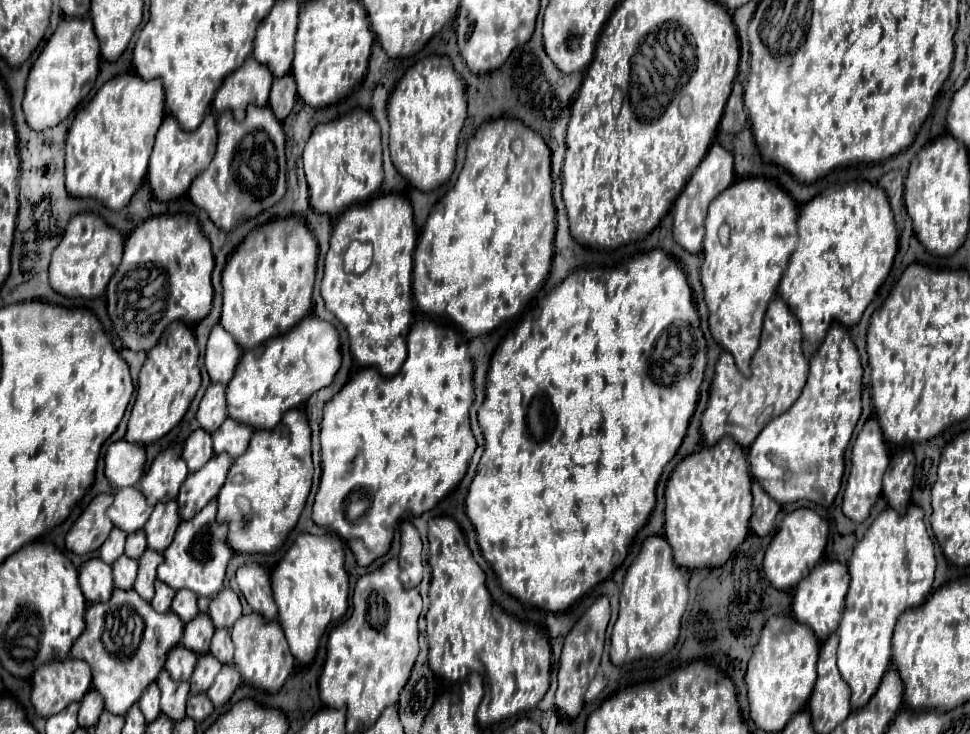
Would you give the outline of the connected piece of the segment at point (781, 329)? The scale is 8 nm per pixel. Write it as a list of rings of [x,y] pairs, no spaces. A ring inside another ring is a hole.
[[[776,296],[766,310],[760,346],[750,362],[750,376],[740,374],[734,358],[722,352],[710,386],[708,406],[702,414],[702,432],[708,446],[722,436],[732,436],[740,446],[750,446],[756,436],[778,416],[782,416],[800,396],[808,378],[808,362],[802,354],[802,330],[792,308]]]

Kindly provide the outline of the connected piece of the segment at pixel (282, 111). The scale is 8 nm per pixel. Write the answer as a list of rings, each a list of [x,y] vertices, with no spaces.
[[[292,74],[274,78],[272,88],[270,88],[268,106],[272,108],[276,118],[284,120],[290,114],[290,110],[294,108],[296,100],[298,100],[298,94],[296,94],[296,82],[294,82]]]

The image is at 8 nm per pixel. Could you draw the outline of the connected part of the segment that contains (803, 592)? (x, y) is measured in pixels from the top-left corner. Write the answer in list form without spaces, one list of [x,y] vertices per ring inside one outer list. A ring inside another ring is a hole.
[[[836,560],[820,562],[820,566],[816,566],[816,570],[808,574],[808,578],[802,578],[794,590],[794,600],[792,600],[794,618],[800,624],[812,628],[820,640],[828,638],[828,634],[832,634],[832,630],[838,628],[840,616],[844,610],[844,598],[848,592],[848,584],[850,584],[850,574],[848,574],[846,564],[836,562]]]

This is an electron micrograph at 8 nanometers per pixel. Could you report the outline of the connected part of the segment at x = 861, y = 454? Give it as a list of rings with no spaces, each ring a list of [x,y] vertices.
[[[868,418],[862,432],[856,436],[854,446],[852,446],[852,468],[850,468],[850,476],[846,482],[846,490],[844,490],[844,504],[842,504],[842,512],[844,516],[848,516],[852,522],[864,522],[872,504],[876,502],[880,490],[882,490],[882,476],[888,468],[888,448],[884,442],[884,434],[880,430],[880,424],[876,418]]]

